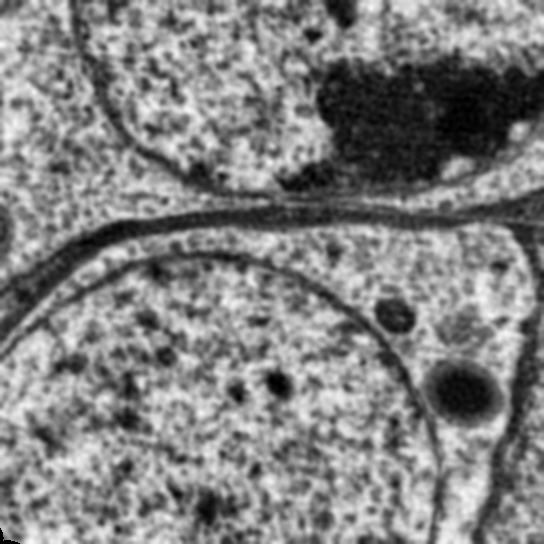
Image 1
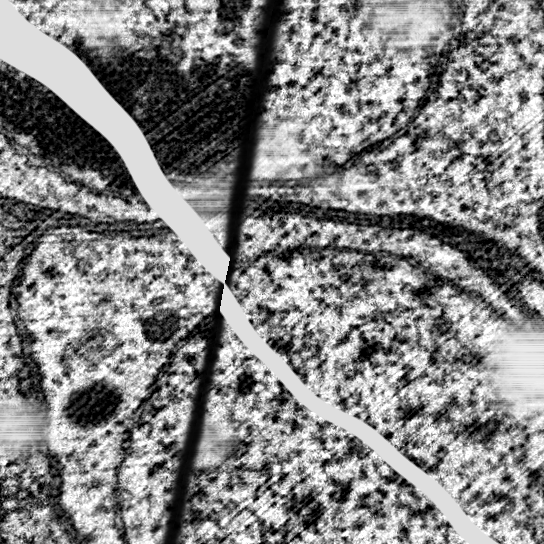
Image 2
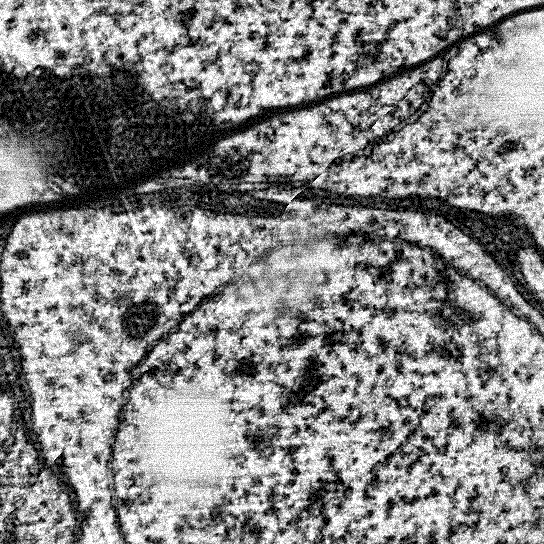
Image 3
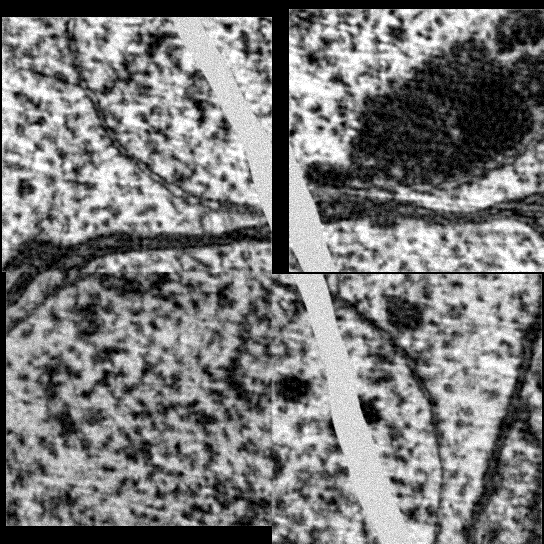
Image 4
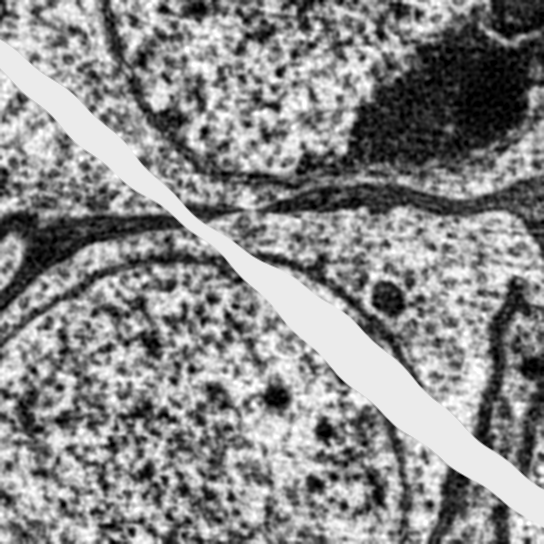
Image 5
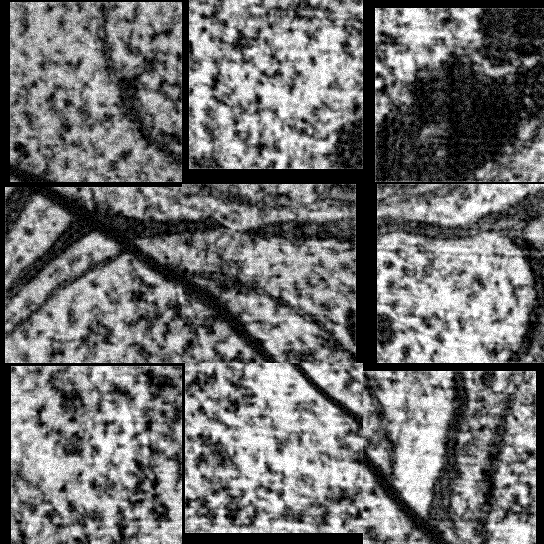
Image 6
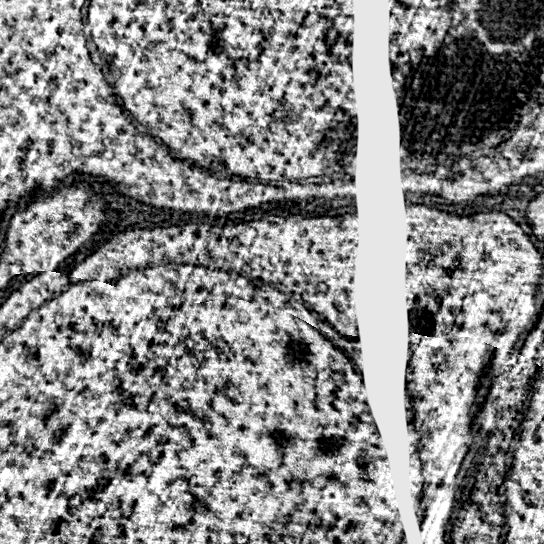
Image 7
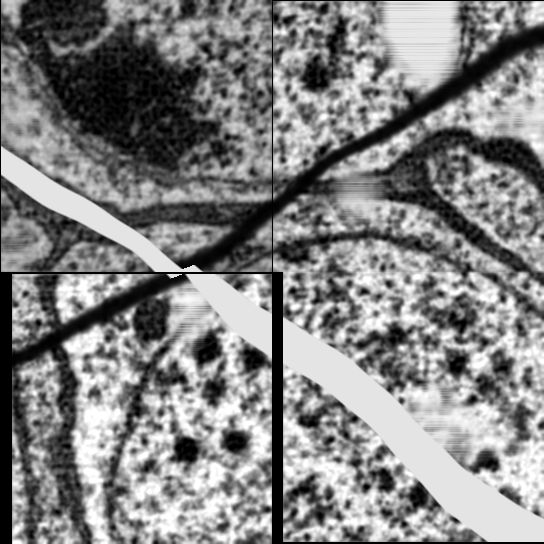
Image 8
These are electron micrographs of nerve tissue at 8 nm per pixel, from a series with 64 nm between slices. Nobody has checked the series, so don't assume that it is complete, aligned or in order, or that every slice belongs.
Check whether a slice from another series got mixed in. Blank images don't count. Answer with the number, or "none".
none

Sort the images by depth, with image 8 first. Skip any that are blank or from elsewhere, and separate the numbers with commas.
8, 7, 6, 5, 4, 3, 2, 1

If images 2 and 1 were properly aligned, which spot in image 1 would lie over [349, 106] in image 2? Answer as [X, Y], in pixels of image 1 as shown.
[179, 117]

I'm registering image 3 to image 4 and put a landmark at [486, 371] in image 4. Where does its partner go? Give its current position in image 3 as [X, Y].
[62, 380]

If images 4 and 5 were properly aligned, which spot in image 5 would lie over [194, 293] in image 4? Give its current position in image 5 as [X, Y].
[172, 314]

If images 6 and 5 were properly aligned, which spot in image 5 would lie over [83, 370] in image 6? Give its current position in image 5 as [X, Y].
[48, 399]

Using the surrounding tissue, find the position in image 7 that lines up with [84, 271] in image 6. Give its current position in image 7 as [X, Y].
[64, 286]

